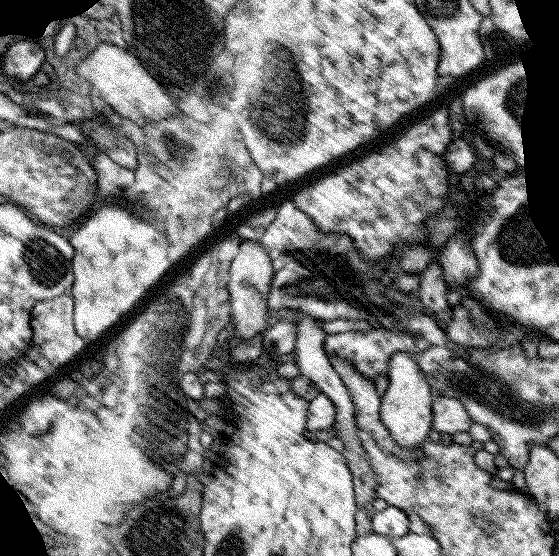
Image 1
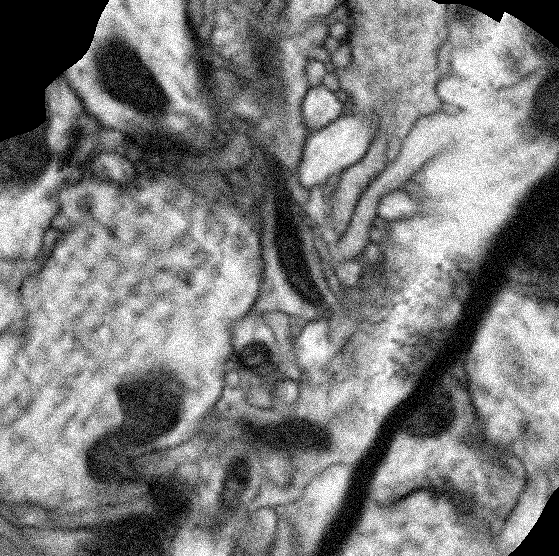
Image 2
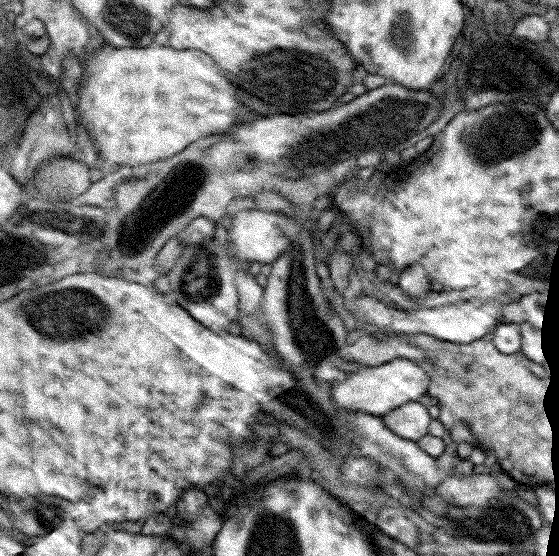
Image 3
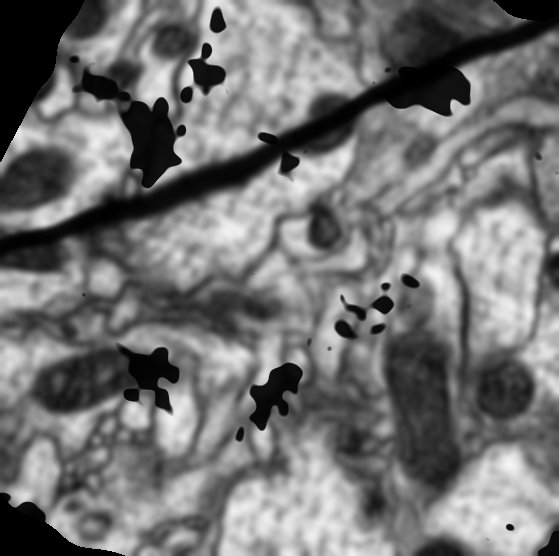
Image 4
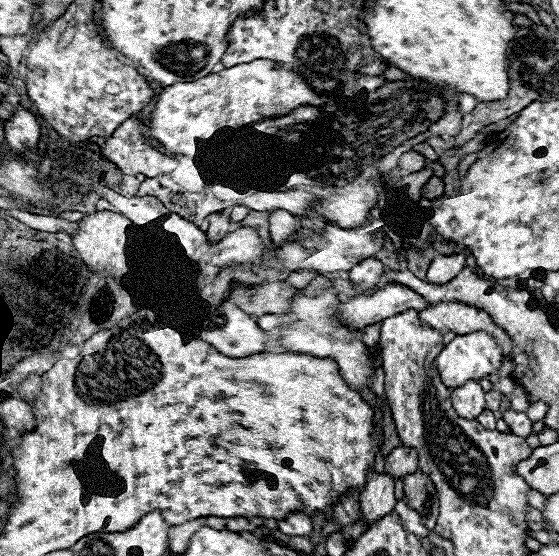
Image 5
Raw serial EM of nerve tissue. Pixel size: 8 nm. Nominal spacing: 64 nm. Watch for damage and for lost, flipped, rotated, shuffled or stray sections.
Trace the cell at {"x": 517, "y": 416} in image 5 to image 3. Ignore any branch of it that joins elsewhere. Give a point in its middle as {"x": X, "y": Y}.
{"x": 460, "y": 432}

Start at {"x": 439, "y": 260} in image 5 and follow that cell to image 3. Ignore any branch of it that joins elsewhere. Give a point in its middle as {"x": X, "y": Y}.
{"x": 415, "y": 284}

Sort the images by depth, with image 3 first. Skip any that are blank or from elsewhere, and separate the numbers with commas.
3, 2, 1, 4, 5

